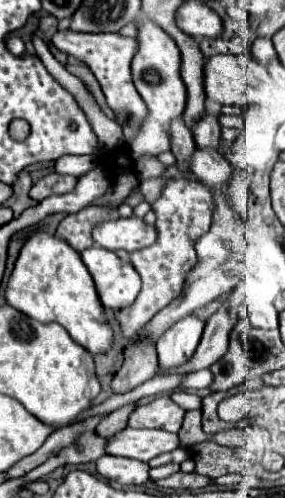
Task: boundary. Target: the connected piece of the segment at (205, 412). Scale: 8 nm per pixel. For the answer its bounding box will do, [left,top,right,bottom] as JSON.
[202,390,232,434]

